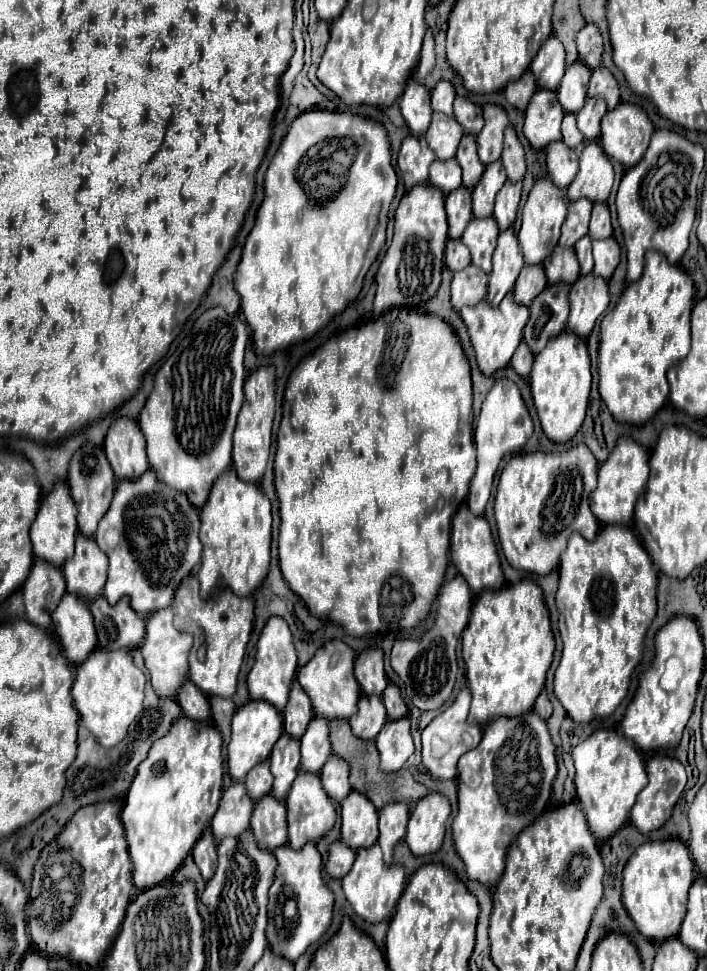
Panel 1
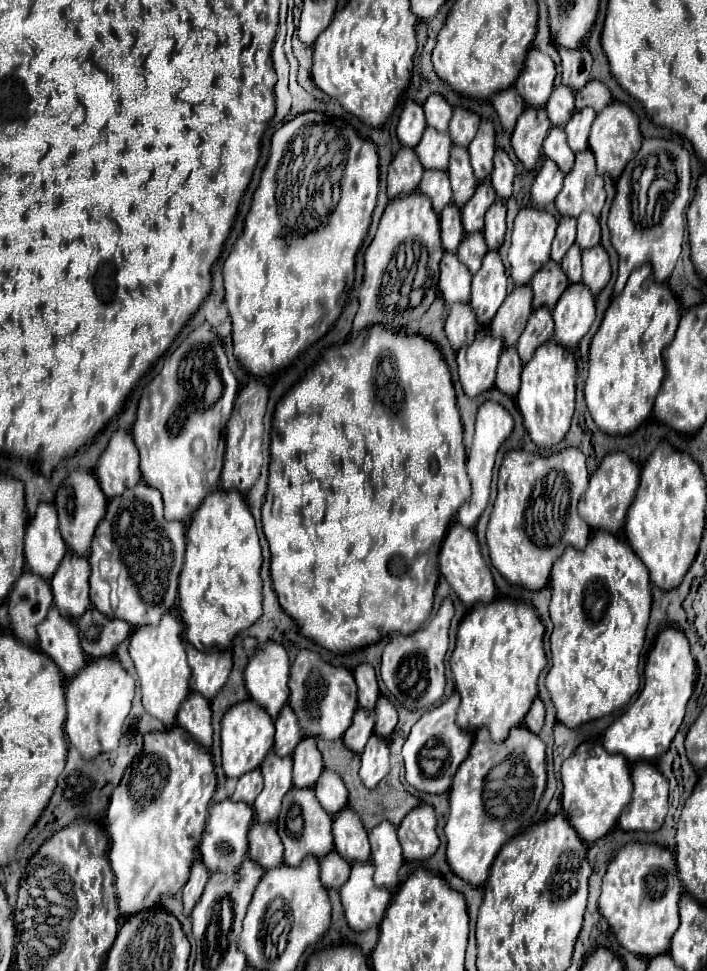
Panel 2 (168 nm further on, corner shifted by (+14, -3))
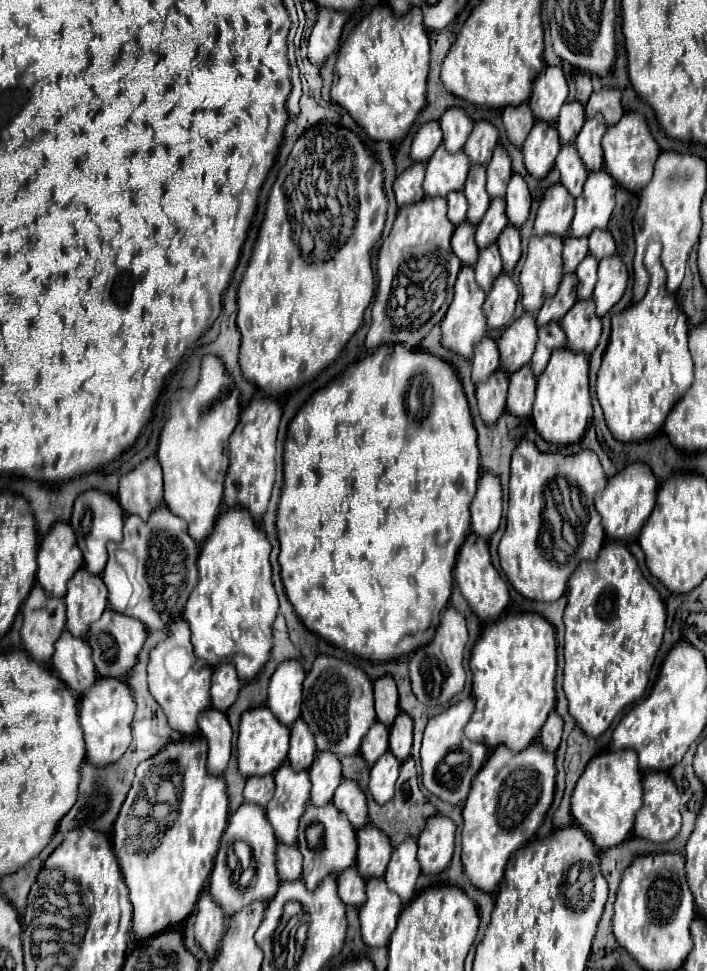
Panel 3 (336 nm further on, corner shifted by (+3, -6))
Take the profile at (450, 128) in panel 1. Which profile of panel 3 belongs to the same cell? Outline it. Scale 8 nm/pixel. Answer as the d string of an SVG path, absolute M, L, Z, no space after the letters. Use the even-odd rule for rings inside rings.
M441 145L427 161L427 175L423 181L425 195L445 197L449 191L463 191L469 167L471 161L463 151L449 153L445 145Z

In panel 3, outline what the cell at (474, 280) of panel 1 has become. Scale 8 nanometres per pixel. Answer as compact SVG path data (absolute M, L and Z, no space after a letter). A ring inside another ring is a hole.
M485 337L479 347L475 347L475 355L473 355L473 381L475 385L483 383L483 379L489 379L489 375L493 375L493 371L499 369L499 351L497 351L497 343L489 337Z

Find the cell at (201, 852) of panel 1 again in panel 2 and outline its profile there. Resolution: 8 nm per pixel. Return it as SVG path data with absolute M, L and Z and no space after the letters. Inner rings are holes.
M196 858L192 868L190 868L190 878L188 878L186 886L184 886L184 912L186 914L190 914L192 908L196 906L196 902L200 900L202 890L204 890L206 882L208 882L208 876L210 876L210 872L202 864L202 860Z

